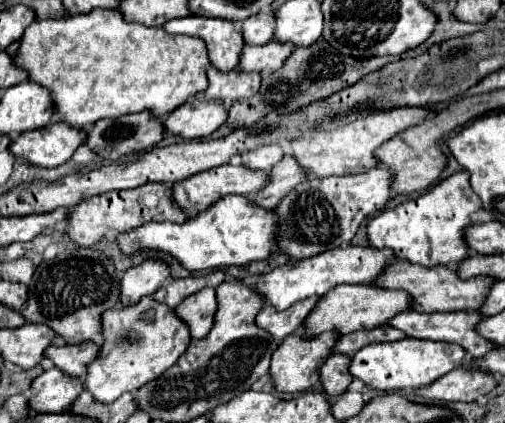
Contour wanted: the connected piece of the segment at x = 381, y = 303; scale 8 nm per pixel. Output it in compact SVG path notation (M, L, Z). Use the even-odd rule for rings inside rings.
M339 285L331 289L331 293L323 295L319 303L311 309L307 319L303 321L303 335L317 337L325 331L337 331L339 335L347 335L359 329L375 329L385 325L397 313L409 309L409 297L403 291L389 291L389 289L375 289L373 285Z

